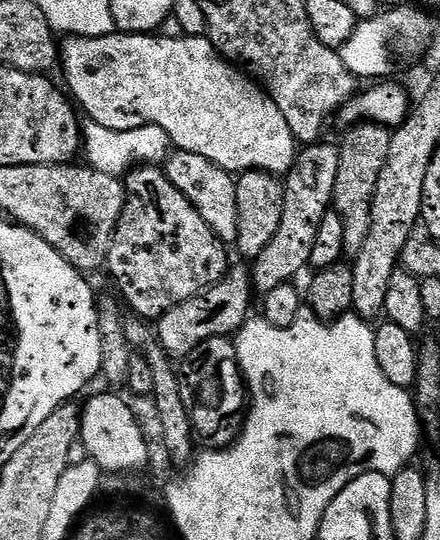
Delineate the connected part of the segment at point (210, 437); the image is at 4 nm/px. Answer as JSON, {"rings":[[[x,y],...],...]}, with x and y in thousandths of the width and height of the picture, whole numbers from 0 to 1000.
{"rings":[[[527,624],[482,626],[461,637],[452,637],[409,672],[407,691],[411,698],[416,748],[432,770],[432,785],[439,802],[450,813],[468,820],[468,828],[486,833],[509,833],[527,826],[548,796],[557,789],[561,772],[561,717],[557,696],[548,689],[548,676],[539,665],[539,637]]]}

